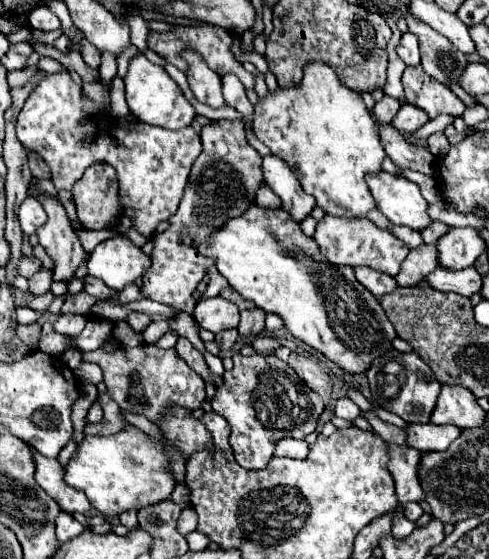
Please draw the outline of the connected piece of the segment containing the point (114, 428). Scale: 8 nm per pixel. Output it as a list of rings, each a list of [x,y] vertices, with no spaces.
[[[99,392],[97,402],[101,404],[105,418],[101,424],[87,424],[83,434],[85,436],[93,436],[93,434],[115,434],[123,430],[123,426],[127,424],[123,418],[119,418],[119,406],[115,402],[111,402],[111,396],[107,392]]]

